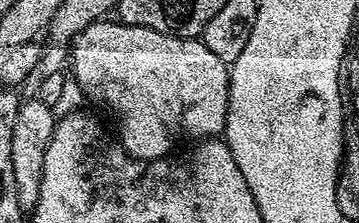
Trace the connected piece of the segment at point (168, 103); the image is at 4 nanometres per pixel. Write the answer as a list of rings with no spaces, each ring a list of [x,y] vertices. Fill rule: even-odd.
[[[119,20],[108,21],[91,22],[81,34],[76,35],[70,46],[70,49],[72,49],[72,70],[76,73],[76,82],[84,89],[85,96],[90,101],[97,102],[100,106],[105,106],[120,121],[118,141],[130,157],[139,158],[141,162],[153,162],[156,158],[169,157],[173,153],[172,145],[179,138],[212,140],[224,134],[224,126],[228,122],[228,76],[230,73],[226,63],[218,60],[218,56],[214,56],[214,52],[210,52],[210,48],[206,48],[203,41],[190,38],[175,38],[169,34],[154,32],[150,28],[142,28],[141,26],[126,26]]]

